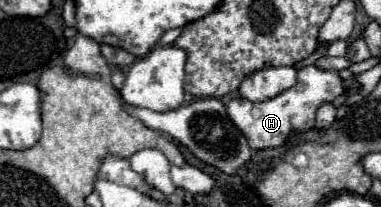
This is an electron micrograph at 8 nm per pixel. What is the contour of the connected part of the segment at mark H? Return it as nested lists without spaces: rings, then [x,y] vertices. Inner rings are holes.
[[[311,64],[299,70],[297,84],[279,96],[265,100],[265,102],[251,102],[245,98],[235,98],[227,104],[227,114],[247,134],[247,140],[251,142],[253,150],[267,150],[267,148],[279,148],[289,142],[291,134],[309,132],[315,126],[315,114],[317,110],[327,104],[335,102],[345,92],[345,84],[337,70],[321,70],[319,66]]]

